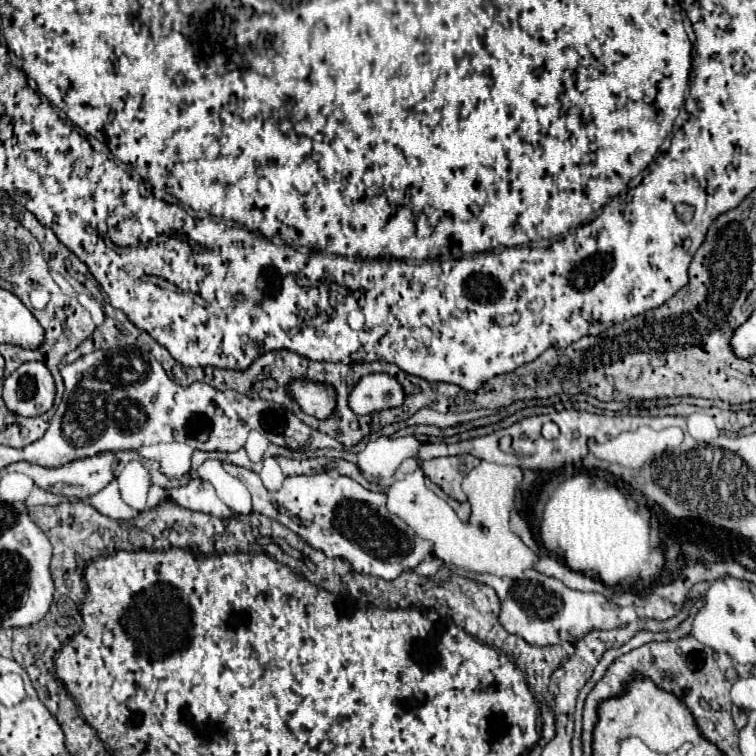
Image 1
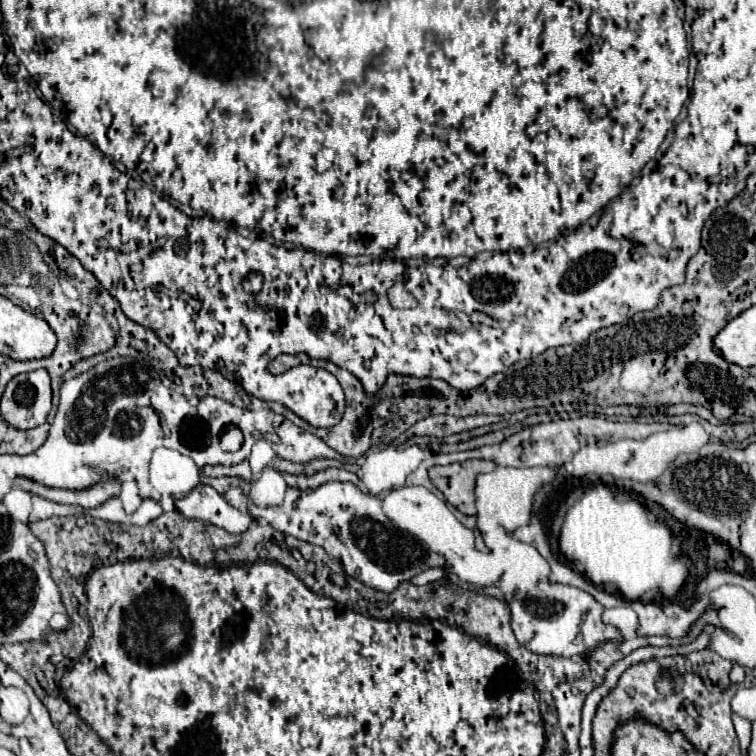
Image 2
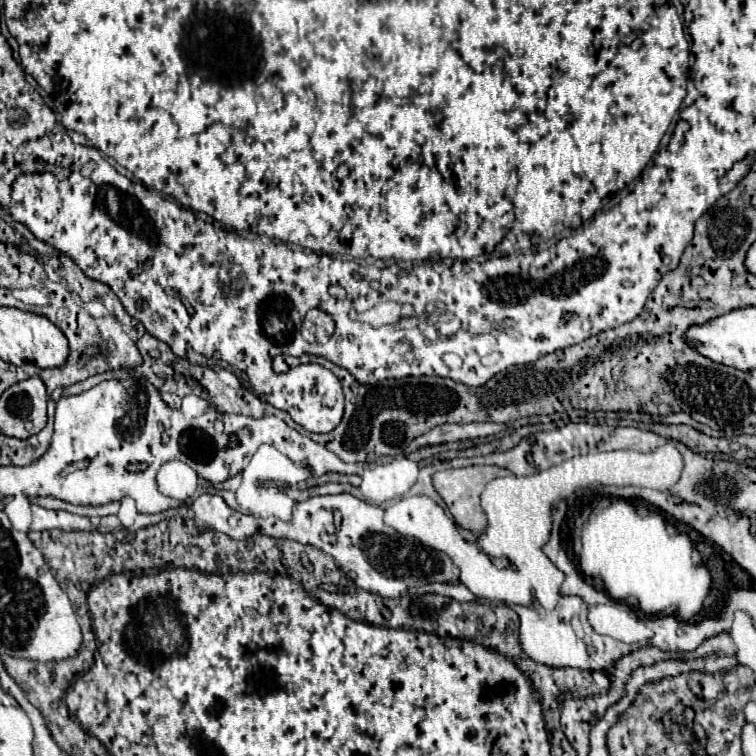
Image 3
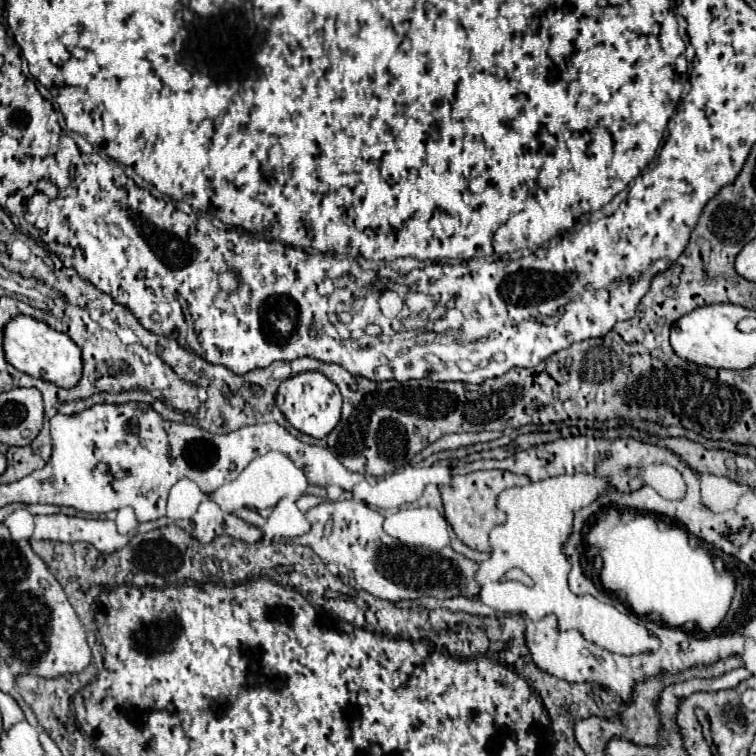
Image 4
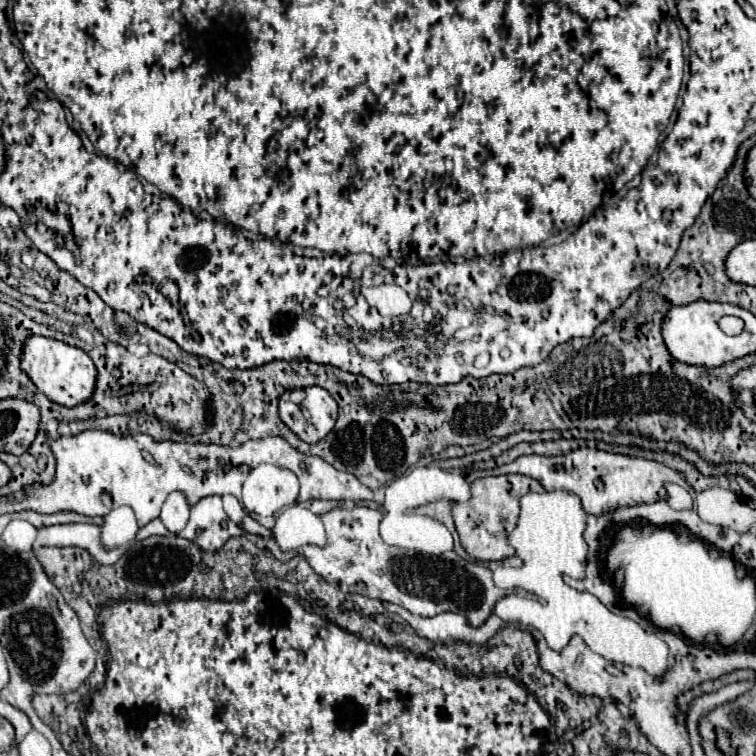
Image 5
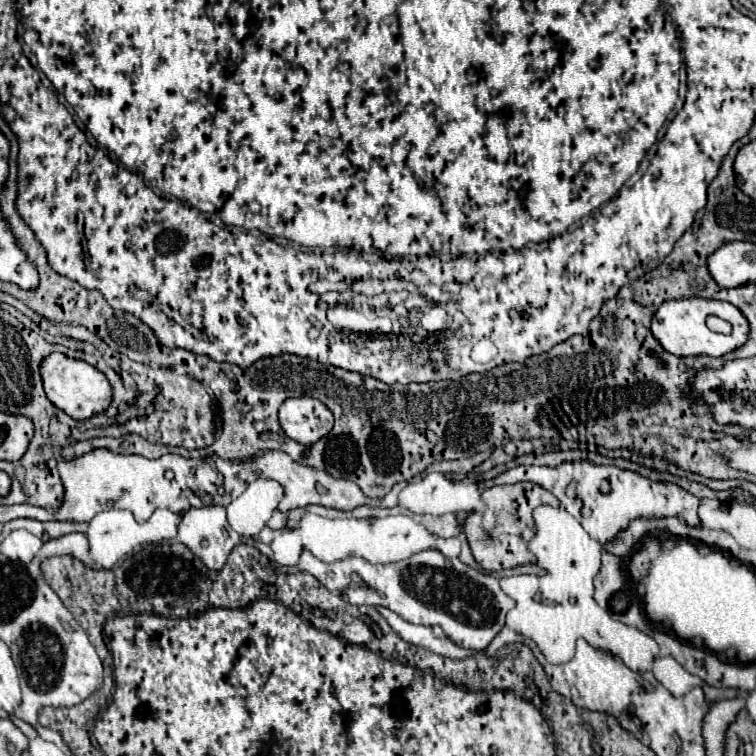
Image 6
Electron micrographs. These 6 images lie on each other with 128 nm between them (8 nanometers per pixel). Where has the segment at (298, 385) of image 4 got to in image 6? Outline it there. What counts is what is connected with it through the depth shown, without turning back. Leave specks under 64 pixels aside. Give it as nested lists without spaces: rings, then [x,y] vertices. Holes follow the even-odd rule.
[[[288,398],[280,406],[280,426],[292,440],[300,444],[314,444],[332,430],[332,412],[316,398]]]

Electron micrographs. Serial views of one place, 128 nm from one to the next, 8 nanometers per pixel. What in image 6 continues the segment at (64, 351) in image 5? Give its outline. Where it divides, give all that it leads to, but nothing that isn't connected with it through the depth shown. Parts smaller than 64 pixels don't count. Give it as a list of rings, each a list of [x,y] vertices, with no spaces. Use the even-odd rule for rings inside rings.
[[[52,352],[40,362],[40,376],[48,400],[76,420],[84,420],[88,416],[104,412],[104,408],[108,408],[112,400],[112,388],[100,370],[96,370],[92,364],[84,360],[68,358],[62,352]]]

